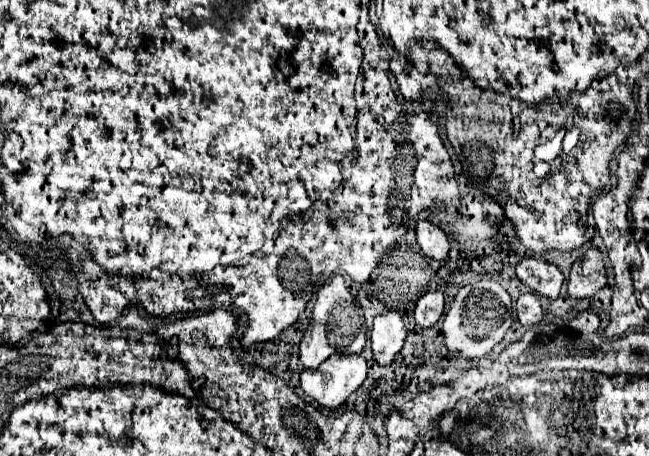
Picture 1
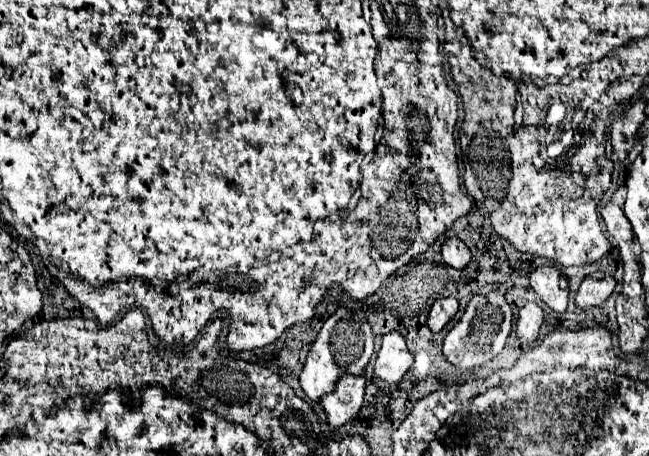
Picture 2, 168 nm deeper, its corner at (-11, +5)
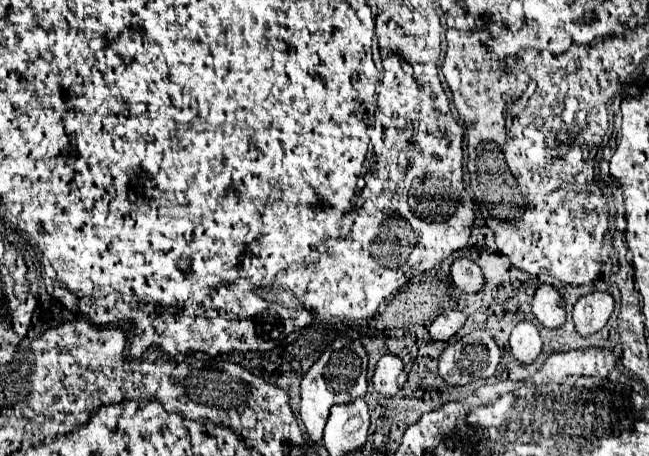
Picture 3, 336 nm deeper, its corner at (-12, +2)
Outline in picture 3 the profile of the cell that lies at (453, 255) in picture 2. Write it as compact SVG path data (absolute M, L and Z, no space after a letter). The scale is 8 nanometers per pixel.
M466 257L452 263L452 281L462 293L478 293L484 287L484 275L480 267Z

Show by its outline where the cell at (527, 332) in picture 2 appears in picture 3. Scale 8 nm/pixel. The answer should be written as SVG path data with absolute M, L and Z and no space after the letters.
M520 321L510 333L510 353L522 365L530 365L540 355L542 339L532 321Z

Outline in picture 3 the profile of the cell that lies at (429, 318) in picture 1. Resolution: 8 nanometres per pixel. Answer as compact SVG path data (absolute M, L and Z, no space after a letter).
M446 311L436 317L436 321L430 325L430 337L434 341L450 341L460 327L464 325L466 315L462 311Z

